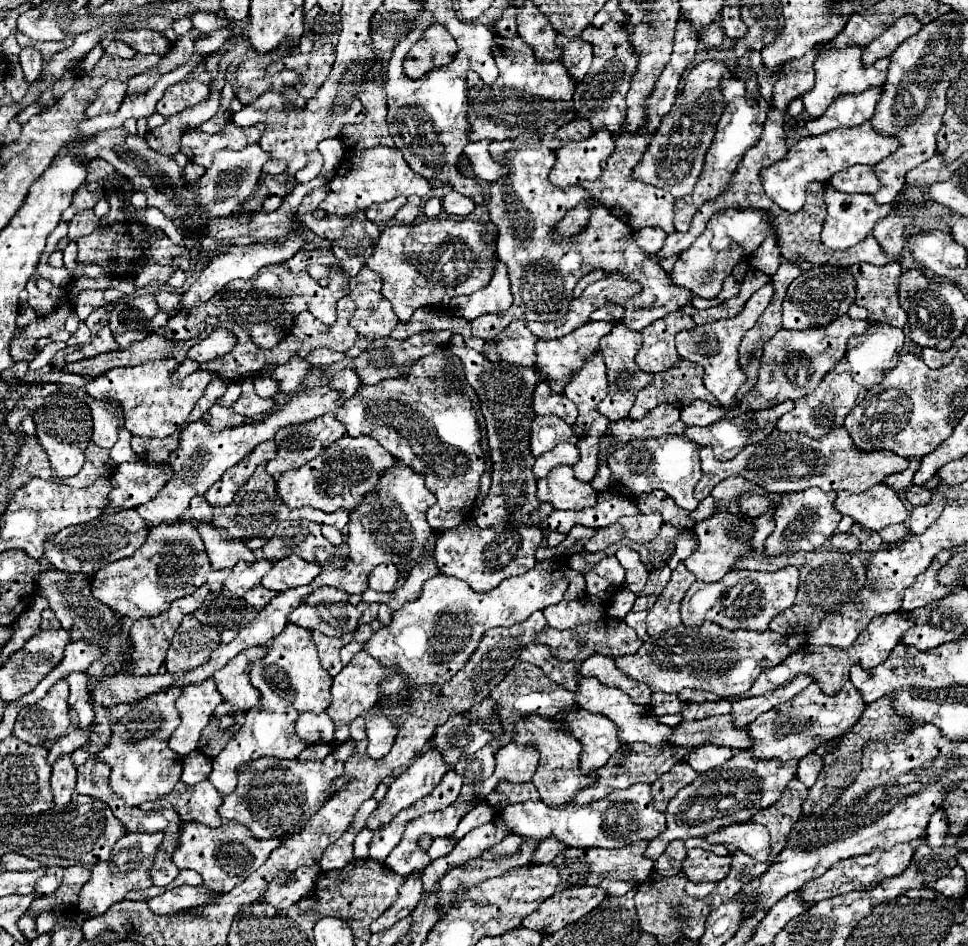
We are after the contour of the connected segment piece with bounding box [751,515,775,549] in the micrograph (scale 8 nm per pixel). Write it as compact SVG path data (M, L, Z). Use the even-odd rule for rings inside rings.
M765 515L763 519L753 519L753 525L757 527L755 529L755 535L753 535L753 547L755 549L763 549L763 543L767 539L767 535L773 531L775 523L773 523L773 517L771 515Z

